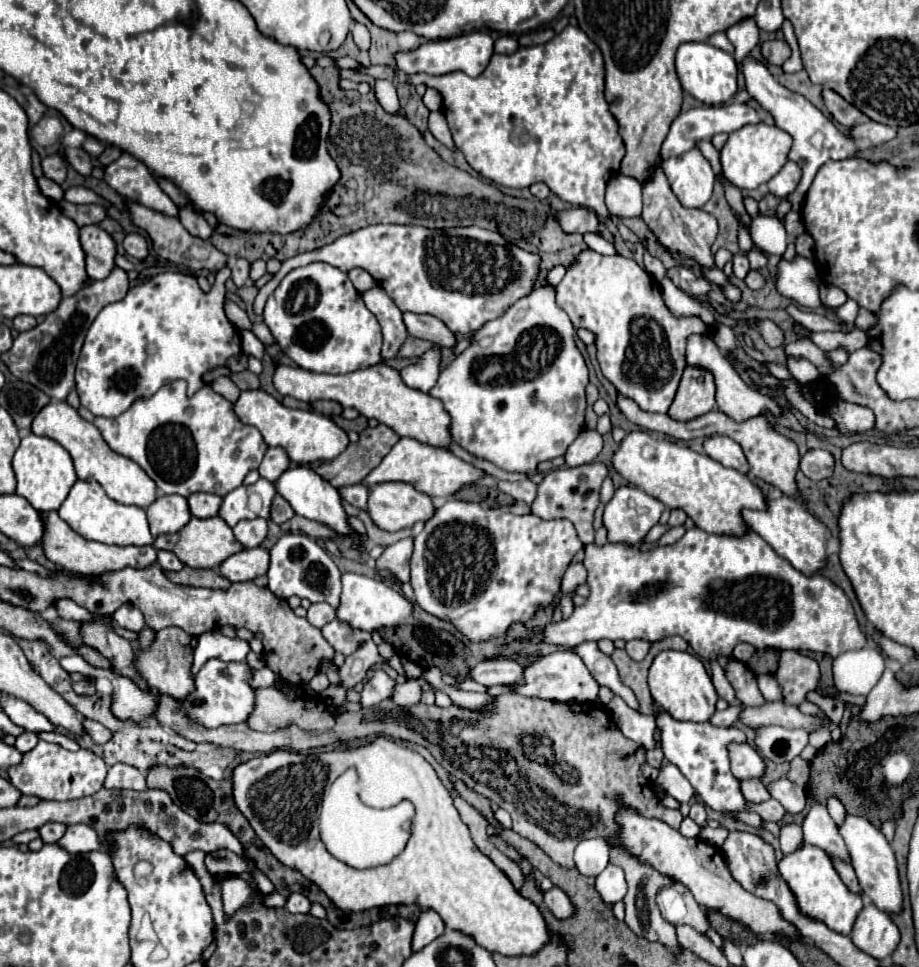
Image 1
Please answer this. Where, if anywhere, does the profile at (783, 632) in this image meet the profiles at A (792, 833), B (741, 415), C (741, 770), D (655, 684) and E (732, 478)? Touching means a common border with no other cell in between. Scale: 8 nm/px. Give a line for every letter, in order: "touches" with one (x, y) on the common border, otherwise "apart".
A: apart
B: apart
C: apart
D: touches (699, 658)
E: touches (720, 534)

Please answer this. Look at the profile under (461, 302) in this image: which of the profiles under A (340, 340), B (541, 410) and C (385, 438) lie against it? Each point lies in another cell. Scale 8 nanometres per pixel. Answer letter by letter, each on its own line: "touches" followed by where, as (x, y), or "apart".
A: touches (299, 267)
B: touches (502, 314)
C: apart

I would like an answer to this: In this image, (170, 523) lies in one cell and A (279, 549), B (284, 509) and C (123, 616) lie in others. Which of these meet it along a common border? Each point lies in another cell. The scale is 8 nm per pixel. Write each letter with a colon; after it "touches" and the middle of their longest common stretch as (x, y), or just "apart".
A: apart
B: apart
C: apart

